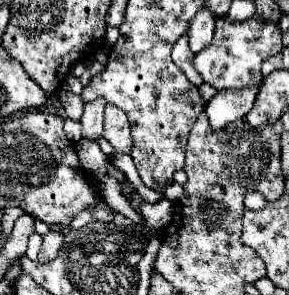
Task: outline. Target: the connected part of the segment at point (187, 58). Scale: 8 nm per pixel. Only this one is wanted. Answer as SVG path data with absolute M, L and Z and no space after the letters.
M183 35L179 37L179 41L173 45L173 63L187 75L187 79L193 83L193 85L201 85L203 79L201 75L193 69L193 53L189 49L189 37Z

